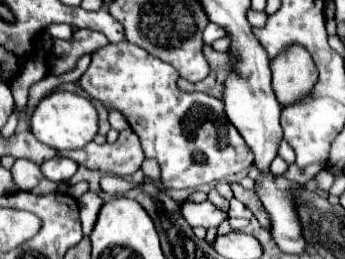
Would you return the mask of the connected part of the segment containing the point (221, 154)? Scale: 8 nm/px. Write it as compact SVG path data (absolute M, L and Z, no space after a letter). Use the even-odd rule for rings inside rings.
M123 41L95 51L79 85L89 97L101 101L107 111L117 109L123 113L137 133L145 157L157 159L165 189L195 189L251 167L253 153L227 121L223 103L205 93L179 91L175 85L177 79L179 73L175 67Z

